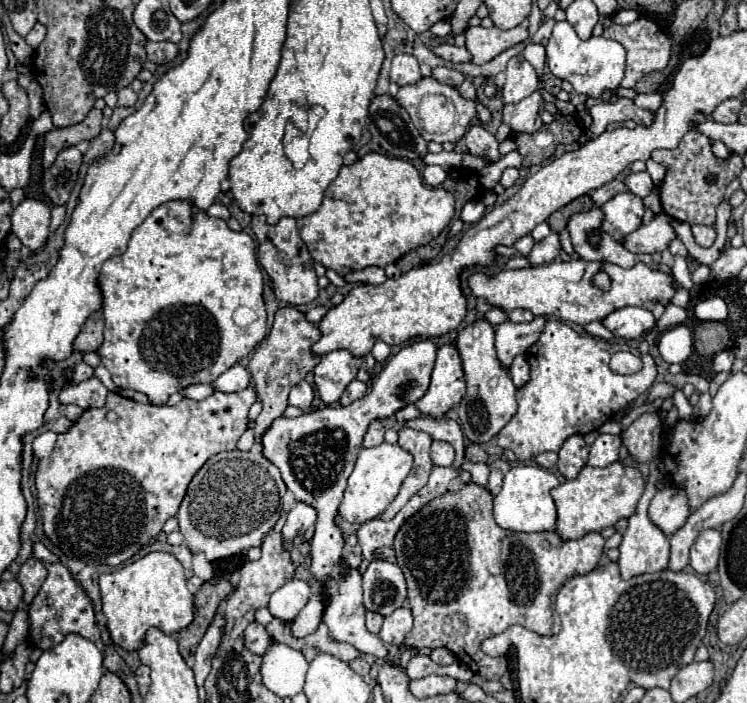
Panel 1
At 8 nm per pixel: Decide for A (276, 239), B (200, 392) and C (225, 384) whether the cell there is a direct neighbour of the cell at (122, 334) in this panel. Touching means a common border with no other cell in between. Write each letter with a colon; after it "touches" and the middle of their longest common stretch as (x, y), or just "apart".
A: touches (255, 254)
B: touches (195, 383)
C: touches (225, 371)

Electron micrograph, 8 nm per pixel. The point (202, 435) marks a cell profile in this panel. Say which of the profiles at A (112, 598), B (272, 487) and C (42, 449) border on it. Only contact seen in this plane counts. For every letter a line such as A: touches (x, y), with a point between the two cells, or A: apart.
A: touches (126, 562)
B: touches (196, 473)
C: touches (52, 449)

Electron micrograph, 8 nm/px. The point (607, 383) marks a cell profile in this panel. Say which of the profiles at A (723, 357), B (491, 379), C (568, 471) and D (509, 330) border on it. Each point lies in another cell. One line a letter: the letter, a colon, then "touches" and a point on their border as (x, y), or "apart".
A: apart
B: touches (513, 415)
C: touches (568, 438)
D: touches (538, 336)

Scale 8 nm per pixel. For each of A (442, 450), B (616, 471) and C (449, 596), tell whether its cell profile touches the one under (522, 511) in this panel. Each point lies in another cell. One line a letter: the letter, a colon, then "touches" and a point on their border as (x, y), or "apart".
A: apart
B: touches (554, 505)
C: touches (510, 530)

